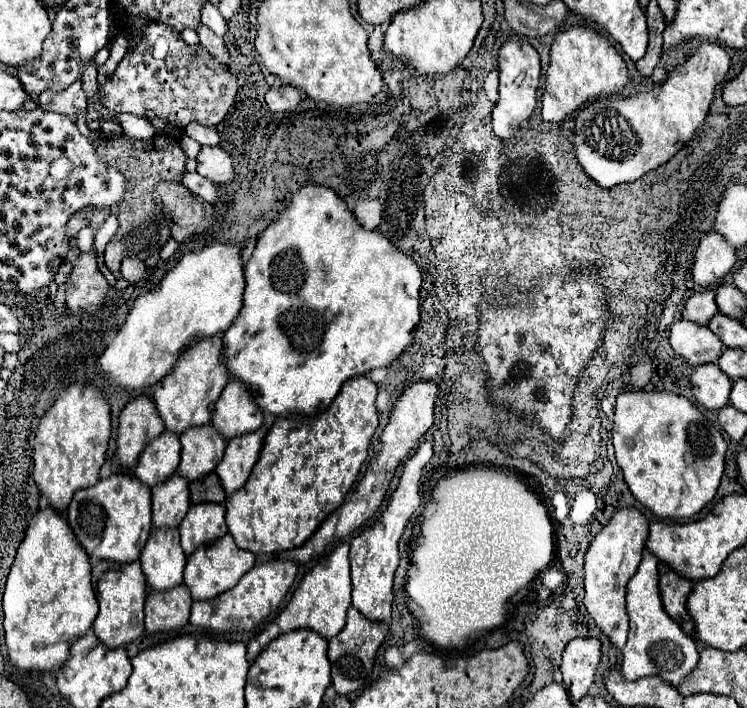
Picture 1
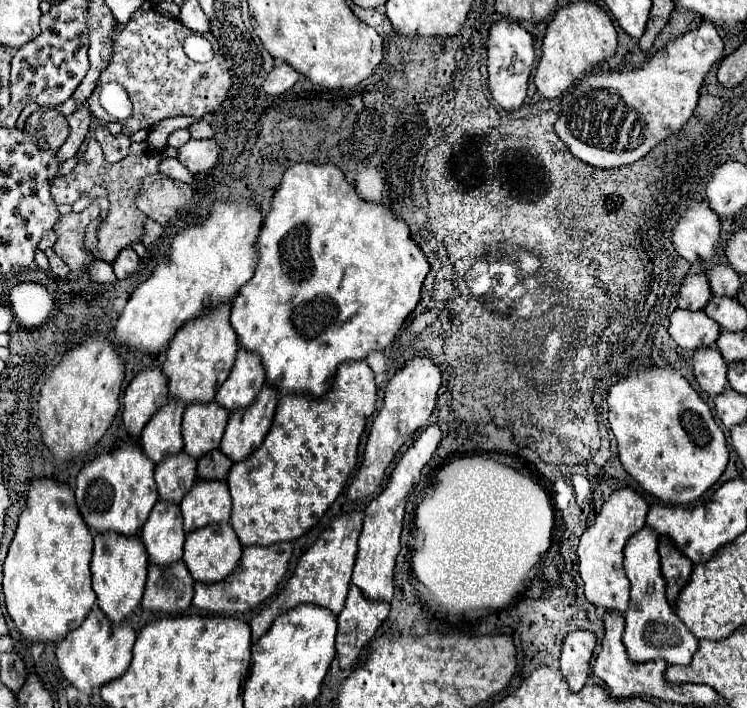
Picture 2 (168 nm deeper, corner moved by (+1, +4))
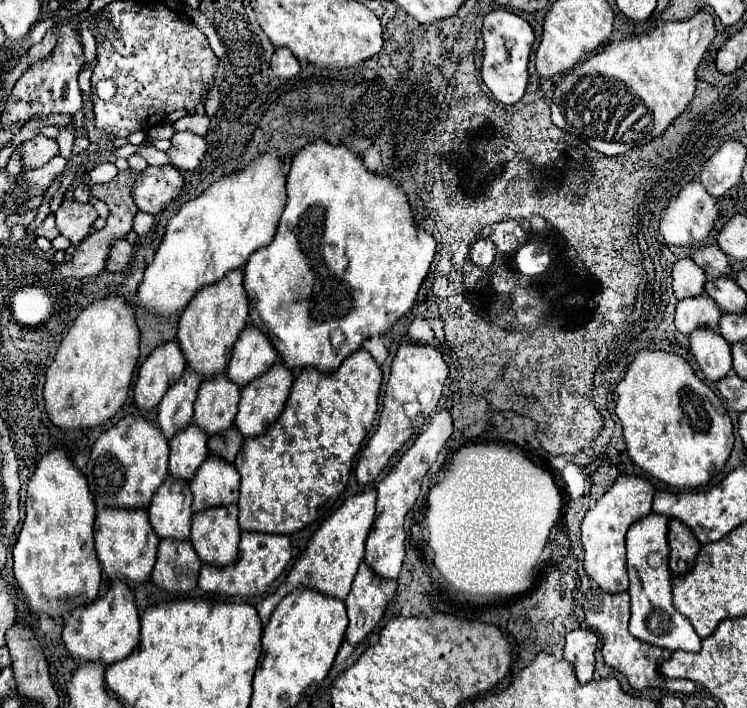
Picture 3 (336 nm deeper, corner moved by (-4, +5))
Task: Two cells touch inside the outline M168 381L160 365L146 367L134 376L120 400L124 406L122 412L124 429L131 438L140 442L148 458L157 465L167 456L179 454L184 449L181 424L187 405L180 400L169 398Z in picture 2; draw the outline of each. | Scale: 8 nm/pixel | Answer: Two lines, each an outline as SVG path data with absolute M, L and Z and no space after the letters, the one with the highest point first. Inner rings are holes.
M160 365L140 370L128 384L124 397L122 421L131 438L137 439L150 418L167 404L169 399L168 377Z
M169 398L167 404L163 404L150 418L137 438L143 451L155 464L184 449L181 424L186 408L187 405L182 401Z

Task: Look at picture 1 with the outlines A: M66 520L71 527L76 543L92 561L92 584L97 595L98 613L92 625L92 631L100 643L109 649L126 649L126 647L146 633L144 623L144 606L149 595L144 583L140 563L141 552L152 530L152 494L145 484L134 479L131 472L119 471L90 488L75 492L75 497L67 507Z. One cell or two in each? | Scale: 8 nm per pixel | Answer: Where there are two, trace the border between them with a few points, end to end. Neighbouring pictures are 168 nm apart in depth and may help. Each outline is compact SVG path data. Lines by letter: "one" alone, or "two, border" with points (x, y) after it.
A: two, border (137, 561), (121, 565), (117, 562), (109, 561), (98, 561), (93, 564)

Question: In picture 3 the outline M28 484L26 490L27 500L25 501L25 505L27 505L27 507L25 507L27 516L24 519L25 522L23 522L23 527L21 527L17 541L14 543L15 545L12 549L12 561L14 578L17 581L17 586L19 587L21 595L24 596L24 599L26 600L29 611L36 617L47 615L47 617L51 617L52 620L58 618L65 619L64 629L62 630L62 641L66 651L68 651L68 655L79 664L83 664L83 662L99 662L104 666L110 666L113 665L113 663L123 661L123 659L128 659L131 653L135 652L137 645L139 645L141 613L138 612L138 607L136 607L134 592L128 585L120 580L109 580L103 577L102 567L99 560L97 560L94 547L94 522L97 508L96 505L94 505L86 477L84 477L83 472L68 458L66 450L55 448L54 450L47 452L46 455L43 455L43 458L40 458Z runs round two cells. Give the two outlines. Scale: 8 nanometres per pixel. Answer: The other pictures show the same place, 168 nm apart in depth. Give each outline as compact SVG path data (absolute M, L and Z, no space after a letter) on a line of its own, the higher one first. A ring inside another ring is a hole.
M55 448L52 451L43 455L43 458L40 458L37 467L33 473L33 476L30 477L27 485L27 500L25 501L25 511L27 516L25 517L25 522L23 522L23 527L21 527L21 531L19 536L17 537L17 541L13 546L13 574L14 578L17 581L17 586L19 587L20 593L24 596L26 600L27 607L29 611L36 617L40 615L47 615L47 617L51 617L52 620L56 620L58 618L65 619L67 615L74 611L79 604L87 604L92 602L99 594L101 582L103 580L102 567L97 560L97 555L94 547L94 522L96 518L97 508L94 505L94 501L89 490L89 484L87 482L86 477L84 477L83 472L80 471L77 466L75 466L72 461L68 458L68 454L66 450Z
M103 577L99 594L92 602L79 604L65 617L62 641L75 662L99 662L104 666L128 659L140 640L140 612L133 590L120 580Z

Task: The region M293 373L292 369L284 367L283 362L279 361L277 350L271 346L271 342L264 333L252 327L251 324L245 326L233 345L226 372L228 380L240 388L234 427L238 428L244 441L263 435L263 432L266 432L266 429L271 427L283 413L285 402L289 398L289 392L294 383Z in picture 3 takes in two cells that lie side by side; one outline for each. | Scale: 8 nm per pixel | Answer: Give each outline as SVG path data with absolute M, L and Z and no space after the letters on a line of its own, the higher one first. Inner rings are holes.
M248 324L233 345L226 375L230 382L242 388L278 362L277 350L271 346L268 337Z
M283 362L275 363L267 373L255 378L251 383L240 388L240 400L238 412L235 416L234 427L238 428L244 441L249 438L263 435L266 429L283 413L285 402L289 398L289 392L294 383L294 371L284 367Z

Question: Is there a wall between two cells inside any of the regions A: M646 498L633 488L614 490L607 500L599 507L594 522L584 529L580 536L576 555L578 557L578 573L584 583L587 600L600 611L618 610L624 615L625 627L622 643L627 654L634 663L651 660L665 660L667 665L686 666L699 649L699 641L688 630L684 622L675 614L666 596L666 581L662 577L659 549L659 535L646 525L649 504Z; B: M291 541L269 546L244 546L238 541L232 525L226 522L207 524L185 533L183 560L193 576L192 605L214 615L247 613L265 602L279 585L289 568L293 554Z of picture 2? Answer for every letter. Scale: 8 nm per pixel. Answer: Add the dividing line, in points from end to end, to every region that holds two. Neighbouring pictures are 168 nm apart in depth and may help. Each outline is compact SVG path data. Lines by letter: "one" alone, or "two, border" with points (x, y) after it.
A: two, border (645, 525), (626, 541), (623, 548), (622, 564), (628, 581), (628, 604), (623, 614)
B: two, border (242, 547), (235, 568), (222, 579), (210, 582), (195, 581)

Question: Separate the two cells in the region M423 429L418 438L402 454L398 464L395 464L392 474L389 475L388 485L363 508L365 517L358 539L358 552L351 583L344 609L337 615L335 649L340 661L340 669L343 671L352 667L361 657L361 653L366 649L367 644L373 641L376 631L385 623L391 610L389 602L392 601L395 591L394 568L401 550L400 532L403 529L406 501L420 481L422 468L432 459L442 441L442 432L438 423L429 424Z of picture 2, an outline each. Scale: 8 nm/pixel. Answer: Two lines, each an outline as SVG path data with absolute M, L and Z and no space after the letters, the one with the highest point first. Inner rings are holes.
M438 423L429 424L423 429L418 438L402 454L402 458L397 462L398 464L395 464L392 474L389 475L388 485L376 498L369 500L363 508L365 517L362 532L358 539L358 552L351 583L358 586L364 596L367 596L370 600L386 603L392 601L395 591L394 568L398 553L401 550L400 532L403 529L406 501L420 481L422 468L432 459L435 450L442 441L442 432L441 428L438 427Z
M350 583L348 595L345 600L345 606L337 615L338 630L335 640L335 649L341 670L347 670L352 667L367 644L370 644L374 639L376 631L382 627L387 619L391 606L383 601L370 600L364 596L358 586Z

